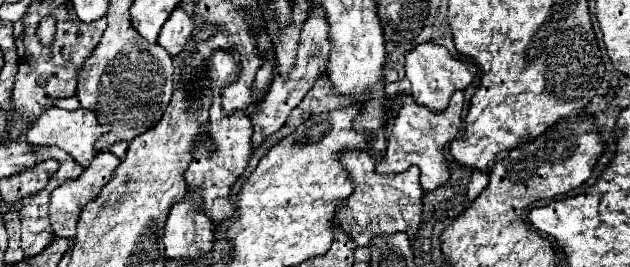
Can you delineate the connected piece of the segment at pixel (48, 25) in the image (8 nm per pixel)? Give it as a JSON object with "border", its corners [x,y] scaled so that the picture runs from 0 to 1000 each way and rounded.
{"border":[[[71,67],[65,75],[62,90],[62,142],[71,172],[78,172],[84,157],[84,120],[87,120],[87,82],[81,67]]]}

